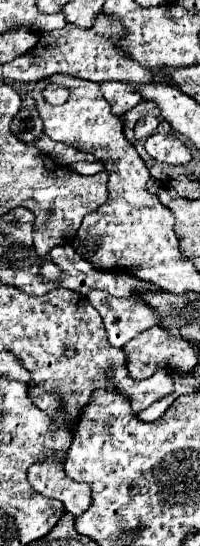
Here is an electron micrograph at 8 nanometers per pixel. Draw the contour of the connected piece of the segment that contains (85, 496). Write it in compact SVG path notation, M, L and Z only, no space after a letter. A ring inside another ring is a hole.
M50 454L44 458L44 462L38 460L36 464L32 464L28 468L28 482L42 496L60 500L66 506L66 510L76 518L82 516L86 508L90 508L90 486L70 480L64 472L64 462L58 454L56 458L54 454Z

